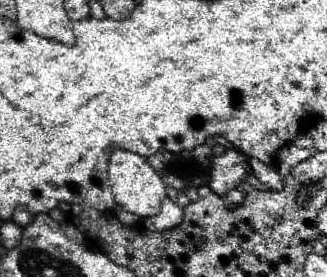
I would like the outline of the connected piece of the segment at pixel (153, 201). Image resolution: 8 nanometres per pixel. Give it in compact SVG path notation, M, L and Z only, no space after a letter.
M114 150L110 156L110 166L108 166L108 178L110 178L110 186L114 190L116 202L120 206L124 206L126 210L130 210L132 214L140 216L140 218L148 218L158 214L162 200L166 198L166 184L162 182L162 178L156 174L156 170L148 164L148 160L136 152L130 150Z

